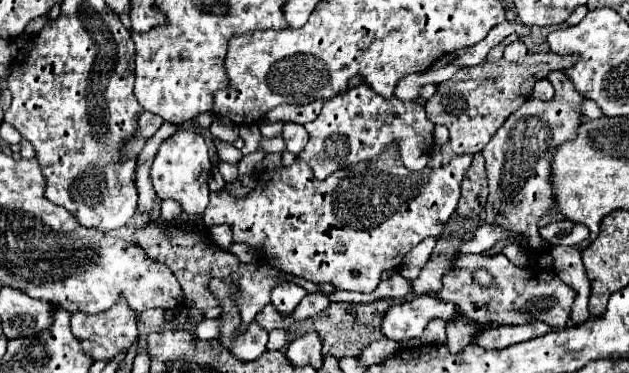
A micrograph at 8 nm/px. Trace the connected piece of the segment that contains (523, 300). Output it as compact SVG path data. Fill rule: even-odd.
M457 252L453 260L455 272L447 272L447 276L443 276L443 288L439 292L441 300L447 300L459 308L459 316L447 322L445 346L449 352L463 352L463 348L475 344L475 332L479 332L479 328L487 328L487 324L517 326L529 322L545 322L555 330L569 326L569 312L575 300L575 290L563 284L553 270L547 272L543 268L519 268L503 254L483 256ZM477 268L485 268L493 274L495 282L491 288L485 290L473 282L473 272Z

